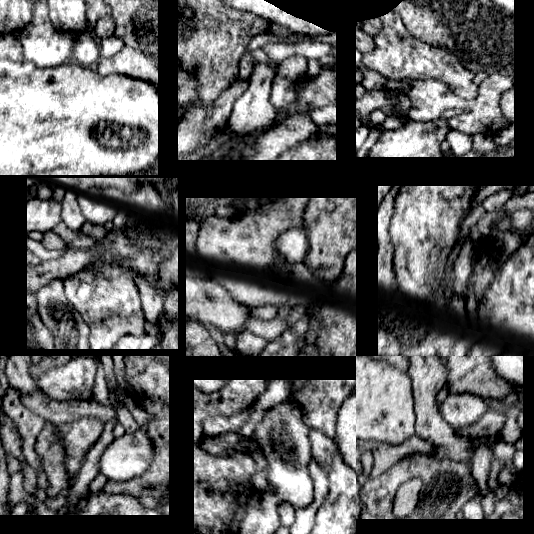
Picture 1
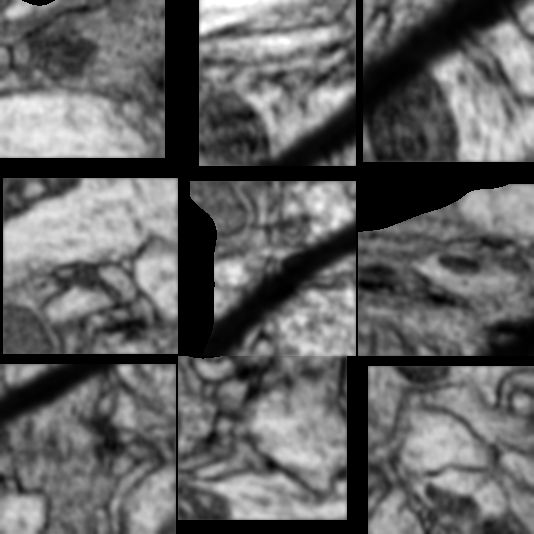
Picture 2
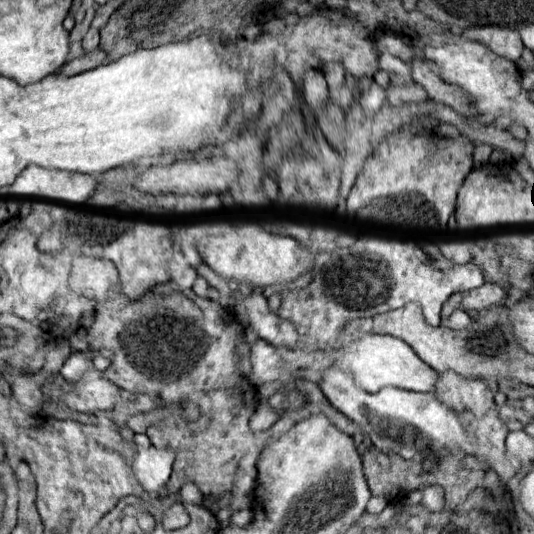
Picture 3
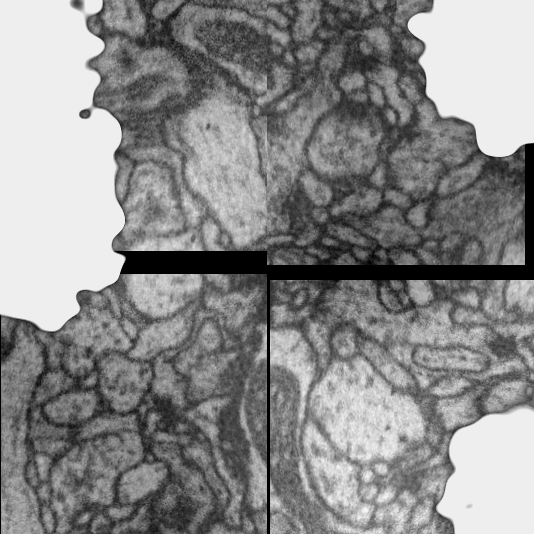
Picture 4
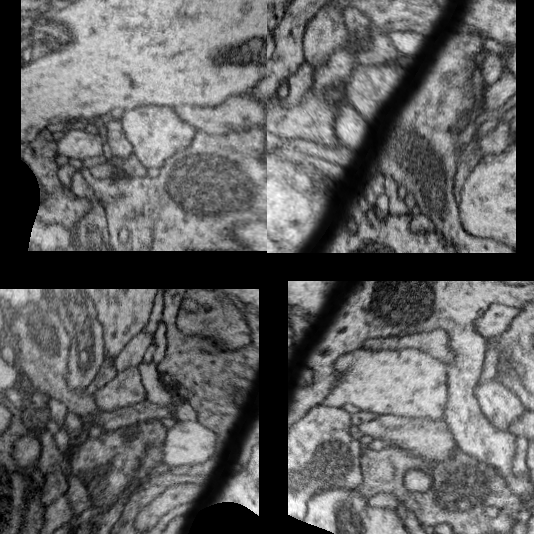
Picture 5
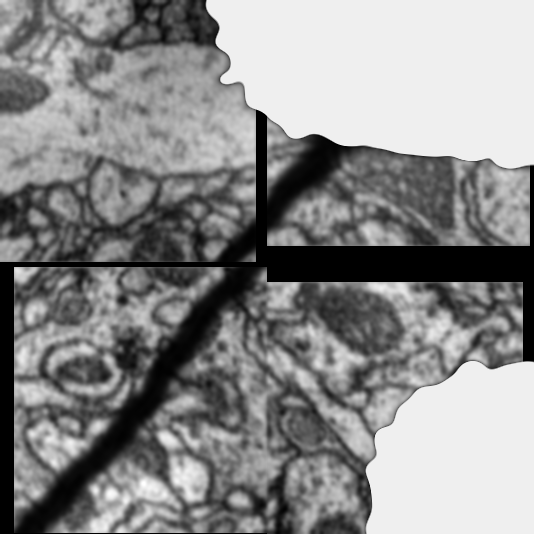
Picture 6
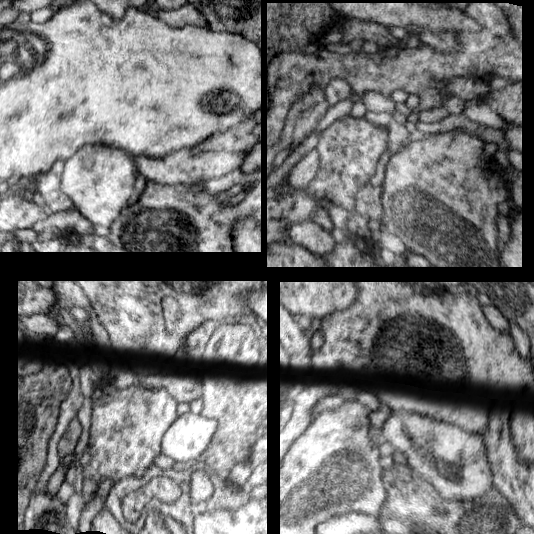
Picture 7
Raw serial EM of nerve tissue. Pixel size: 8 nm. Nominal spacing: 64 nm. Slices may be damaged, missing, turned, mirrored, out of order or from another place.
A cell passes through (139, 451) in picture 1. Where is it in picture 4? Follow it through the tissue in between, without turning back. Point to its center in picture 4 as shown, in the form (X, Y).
(149, 478)

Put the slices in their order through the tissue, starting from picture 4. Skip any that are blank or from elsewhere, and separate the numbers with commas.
4, 1, 5, 7, 2, 3, 6

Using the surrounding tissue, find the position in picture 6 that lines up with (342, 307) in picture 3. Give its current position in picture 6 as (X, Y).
(346, 347)

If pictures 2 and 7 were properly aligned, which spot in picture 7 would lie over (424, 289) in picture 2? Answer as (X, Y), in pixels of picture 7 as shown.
(385, 40)

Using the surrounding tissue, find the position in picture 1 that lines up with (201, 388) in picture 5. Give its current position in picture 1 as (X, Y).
(160, 394)

